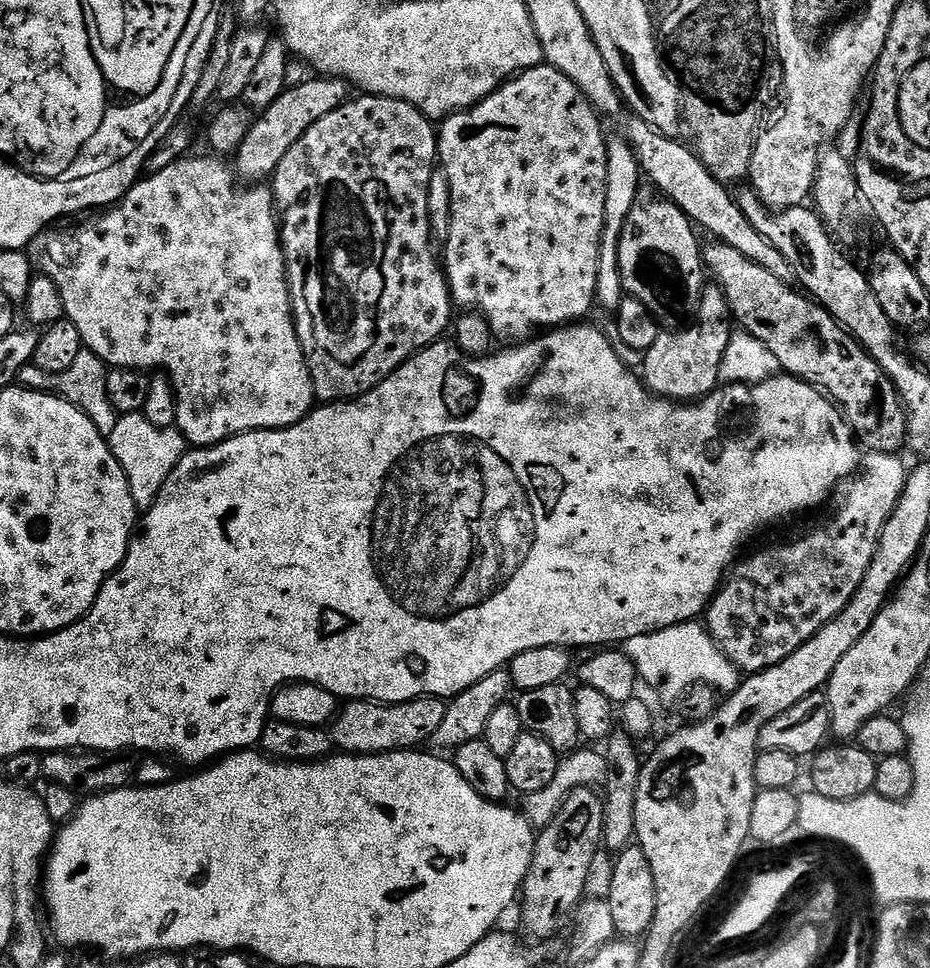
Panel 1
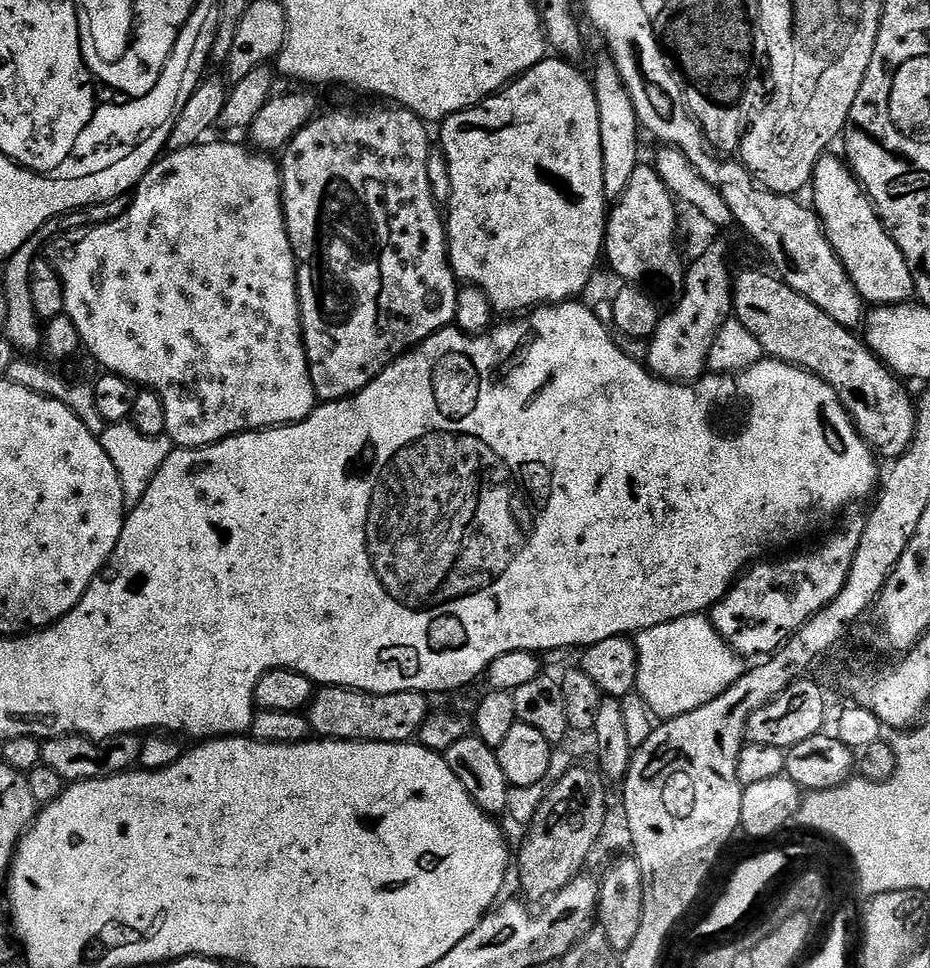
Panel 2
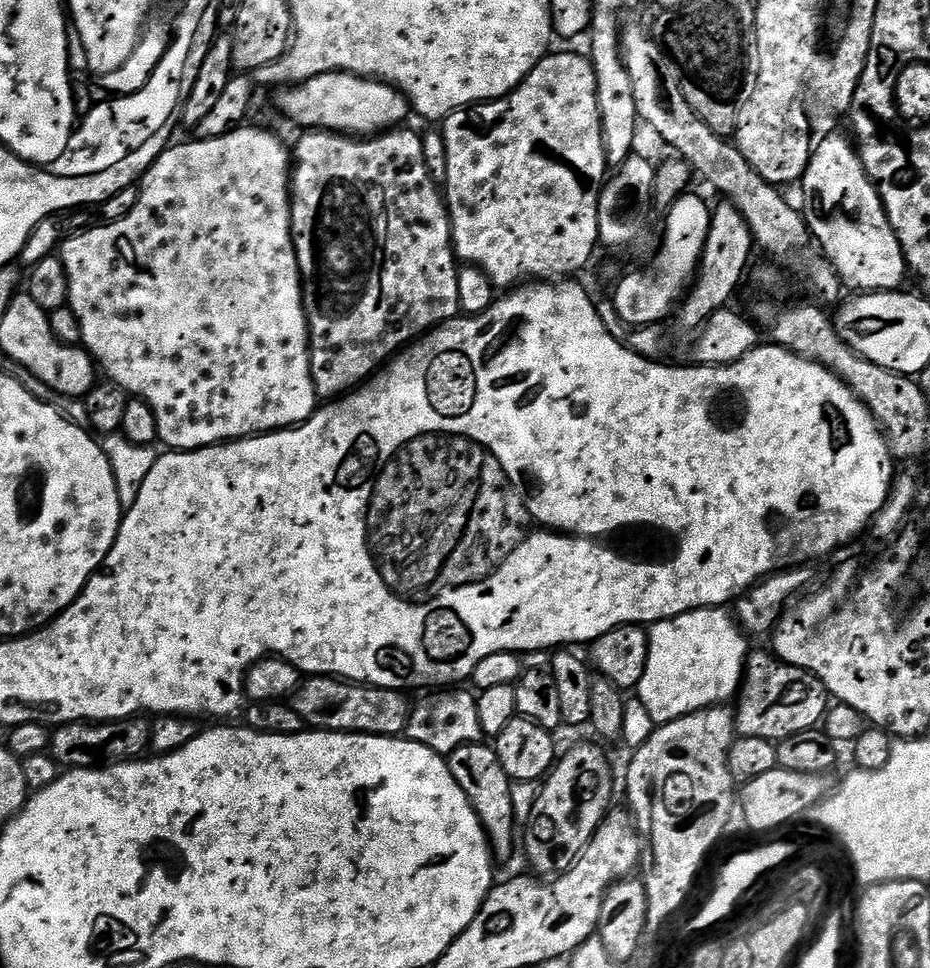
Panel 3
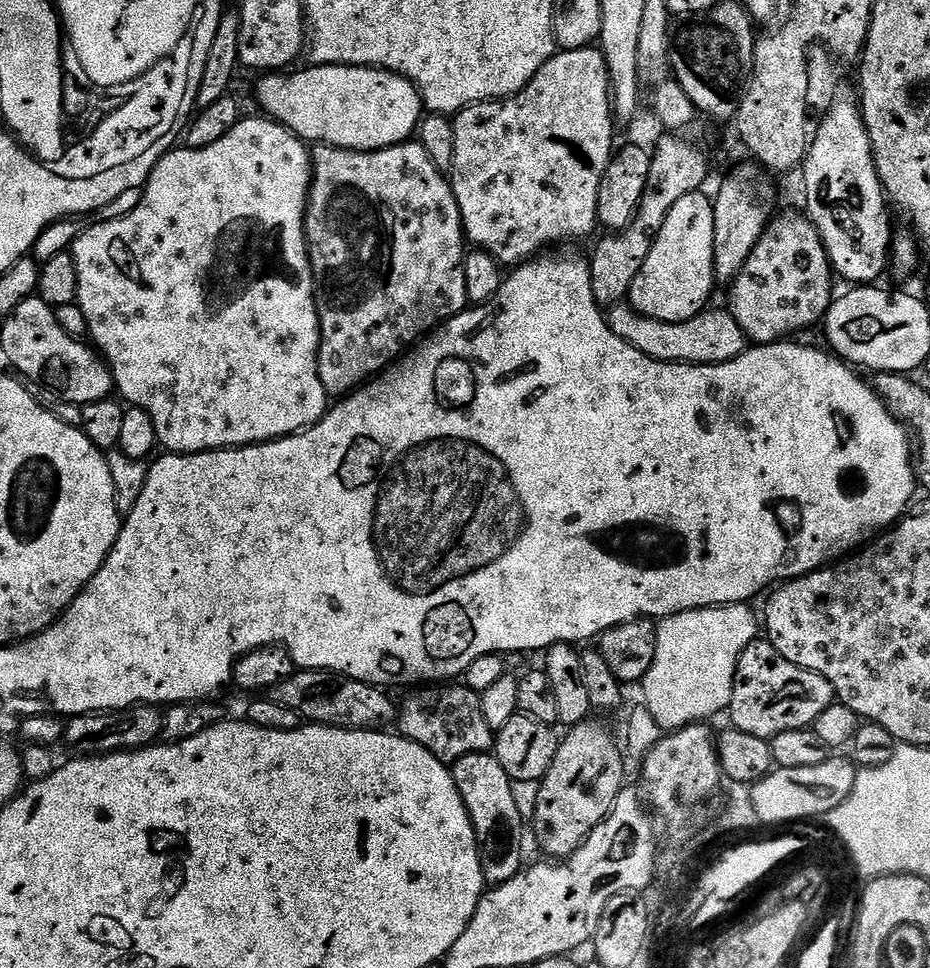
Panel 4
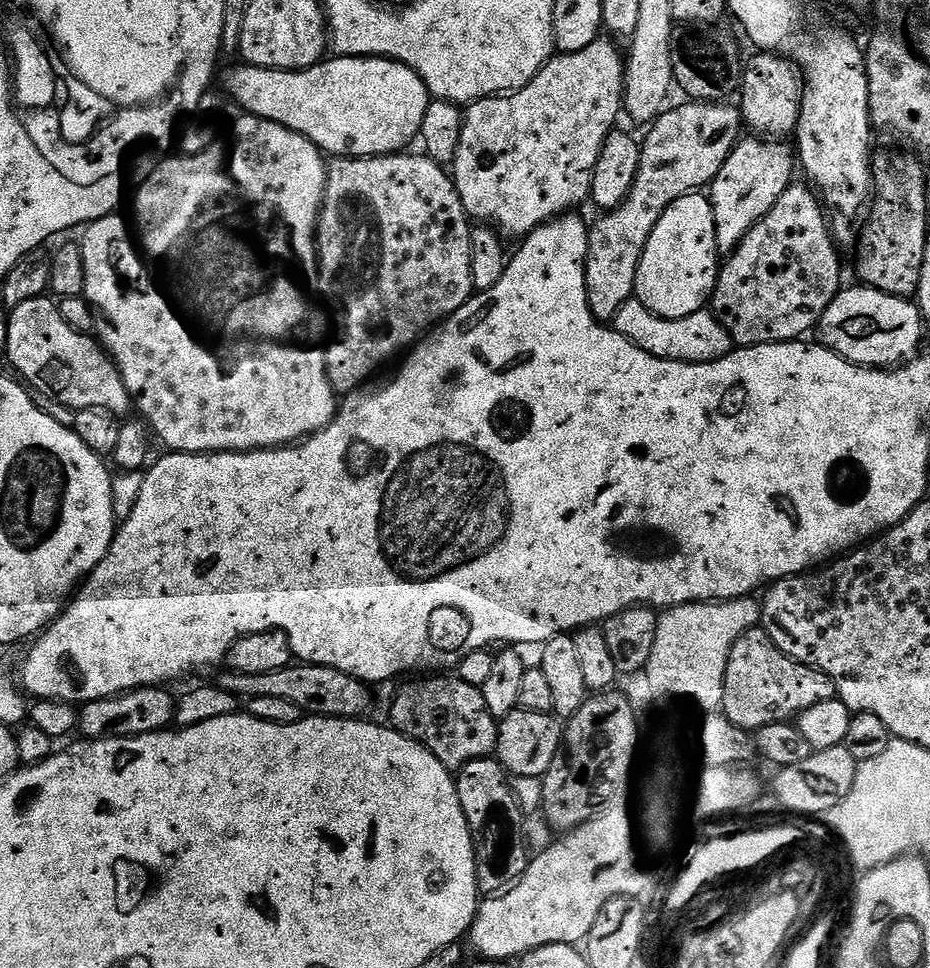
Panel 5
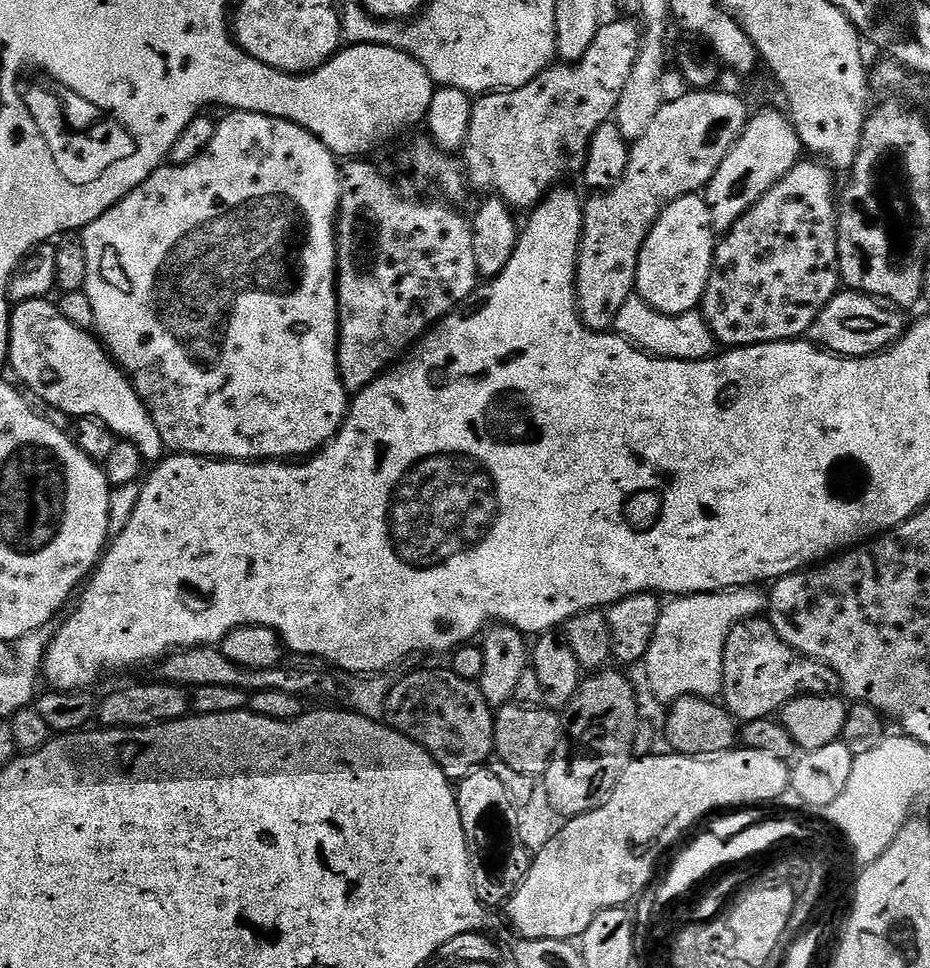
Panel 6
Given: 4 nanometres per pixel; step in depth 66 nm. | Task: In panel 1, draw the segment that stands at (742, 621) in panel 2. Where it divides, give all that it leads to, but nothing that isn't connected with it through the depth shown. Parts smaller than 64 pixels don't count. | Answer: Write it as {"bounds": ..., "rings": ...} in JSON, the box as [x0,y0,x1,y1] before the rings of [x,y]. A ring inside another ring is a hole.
{"bounds":[706,452,910,673],"rings":[[[868,452],[858,471],[832,493],[832,513],[817,528],[810,529],[805,536],[800,536],[789,544],[772,544],[753,556],[745,555],[729,571],[724,583],[708,604],[706,627],[722,654],[726,654],[726,658],[734,662],[741,673],[761,672],[790,658],[794,650],[801,648],[810,638],[814,638],[814,634],[818,634],[818,630],[822,630],[822,626],[826,626],[831,620],[838,618],[842,610],[846,610],[850,598],[854,598],[854,594],[862,586],[866,570],[870,570],[870,562],[882,538],[882,528],[886,526],[894,506],[898,506],[898,498],[902,498],[910,468],[900,458],[894,452]]]}

